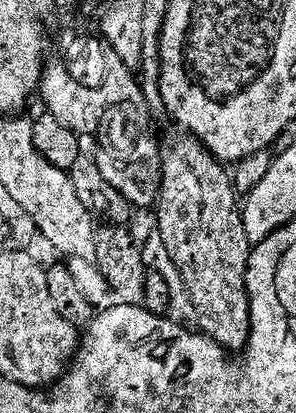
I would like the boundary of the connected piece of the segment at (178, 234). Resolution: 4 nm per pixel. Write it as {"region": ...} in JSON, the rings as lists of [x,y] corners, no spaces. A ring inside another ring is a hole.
{"region":[[[177,134],[181,136],[169,136],[159,148],[159,161],[161,160],[161,174],[159,170],[159,183],[156,185],[155,209],[157,208],[157,222],[155,228],[162,235],[163,243],[167,248],[167,254],[171,256],[172,262],[178,267],[179,274],[182,275],[182,280],[186,286],[186,292],[190,295],[191,306],[193,307],[193,316],[197,320],[196,327],[200,329],[204,335],[210,340],[221,345],[226,350],[232,348],[240,349],[243,341],[247,336],[247,297],[245,294],[245,265],[249,263],[249,249],[251,241],[245,237],[243,224],[241,222],[241,214],[239,211],[239,200],[235,195],[235,189],[231,183],[230,173],[227,171],[226,165],[213,157],[212,154],[201,144],[199,140],[188,134]]]}

